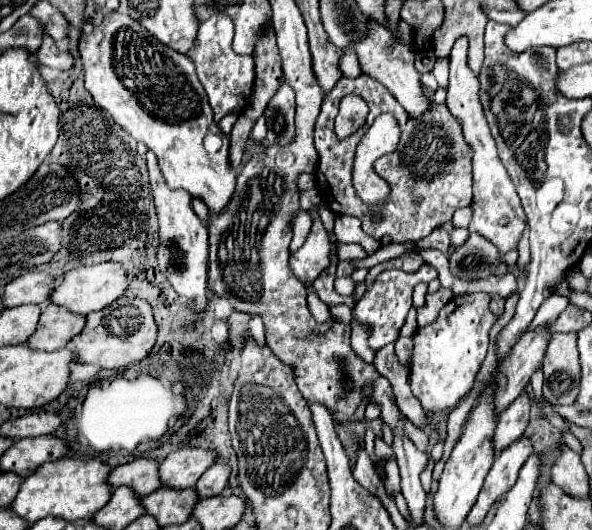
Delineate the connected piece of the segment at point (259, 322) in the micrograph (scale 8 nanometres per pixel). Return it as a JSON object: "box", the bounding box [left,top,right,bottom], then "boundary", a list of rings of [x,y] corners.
{"box":[251,315,267,345],"boundary":[[[255,315],[251,321],[253,321],[253,323],[251,323],[251,335],[253,335],[253,339],[255,339],[259,345],[267,345],[267,343],[265,343],[265,327],[263,327],[263,319],[261,319],[259,315]]]}

